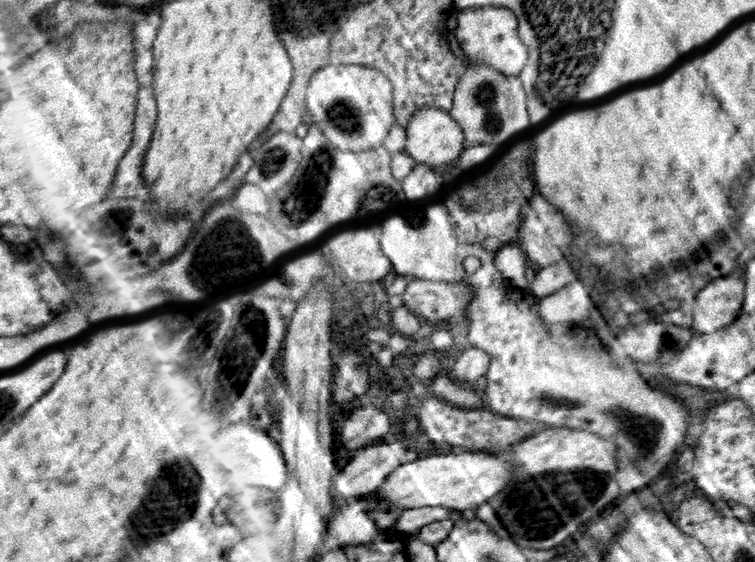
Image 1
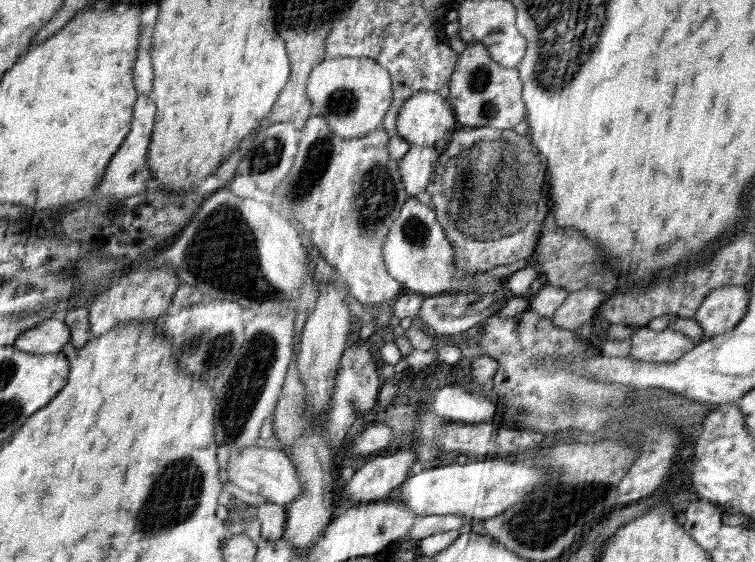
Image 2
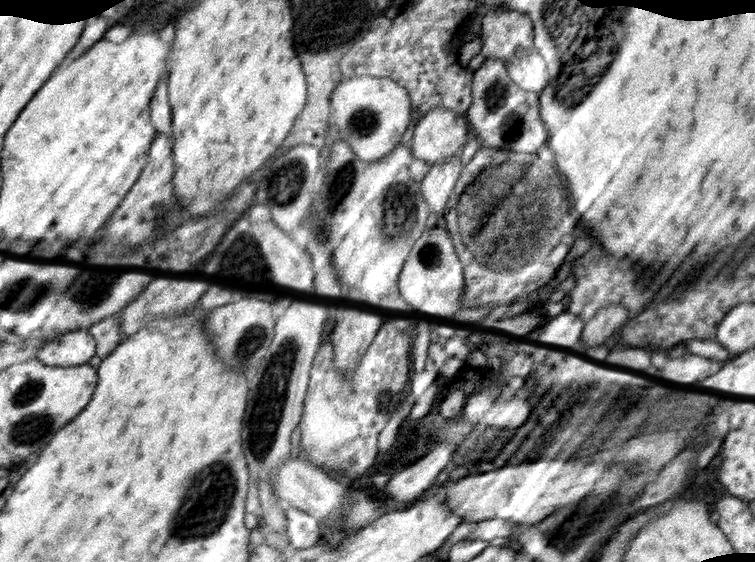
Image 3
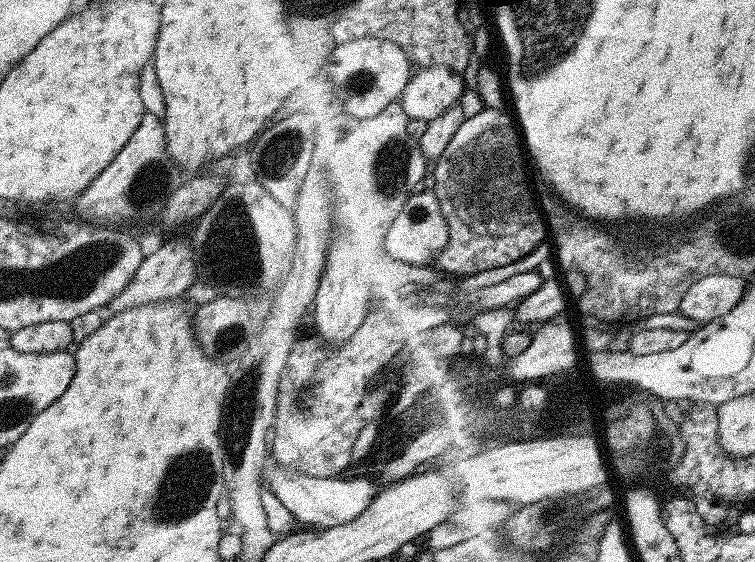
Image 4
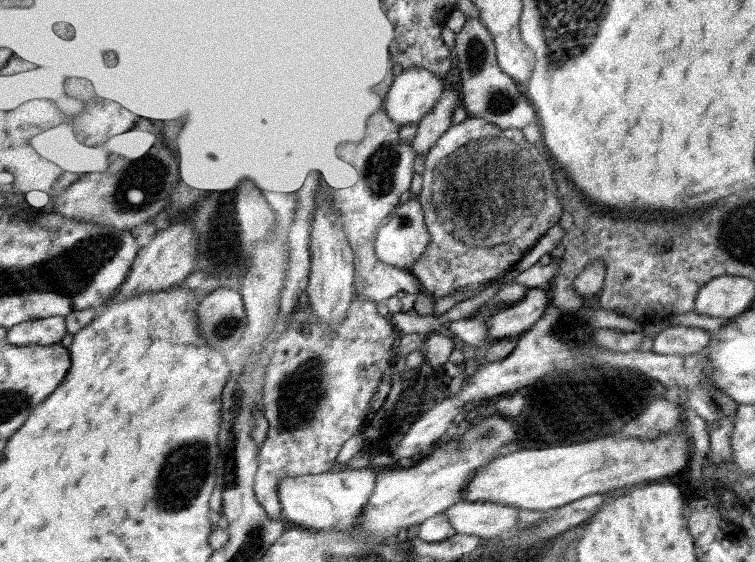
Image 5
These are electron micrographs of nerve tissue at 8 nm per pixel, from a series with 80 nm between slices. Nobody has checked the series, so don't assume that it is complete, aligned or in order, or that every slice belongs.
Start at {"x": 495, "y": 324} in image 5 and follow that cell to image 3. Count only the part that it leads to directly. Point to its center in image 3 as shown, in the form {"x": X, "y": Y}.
{"x": 566, "y": 331}

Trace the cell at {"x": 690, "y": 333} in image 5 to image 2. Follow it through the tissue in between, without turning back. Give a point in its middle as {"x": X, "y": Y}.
{"x": 667, "y": 346}

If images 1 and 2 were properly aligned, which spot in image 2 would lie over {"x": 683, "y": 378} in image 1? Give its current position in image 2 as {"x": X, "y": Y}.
{"x": 687, "y": 388}

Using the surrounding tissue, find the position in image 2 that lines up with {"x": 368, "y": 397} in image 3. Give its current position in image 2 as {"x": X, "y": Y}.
{"x": 339, "y": 393}

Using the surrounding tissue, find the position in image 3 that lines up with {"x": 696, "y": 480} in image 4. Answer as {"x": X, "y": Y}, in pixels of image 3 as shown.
{"x": 745, "y": 478}

